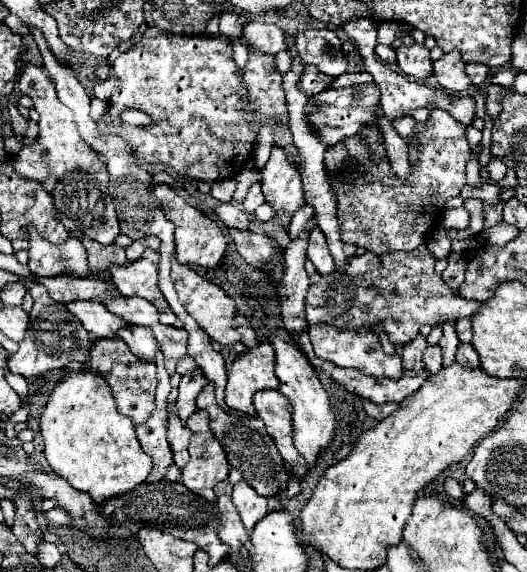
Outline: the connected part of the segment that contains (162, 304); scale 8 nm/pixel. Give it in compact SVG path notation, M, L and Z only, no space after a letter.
M145 250L143 258L129 264L129 266L113 266L109 268L115 288L131 298L139 296L153 303L161 312L161 323L183 328L183 322L173 314L167 301L157 286L157 274L159 274L159 254L155 250Z

